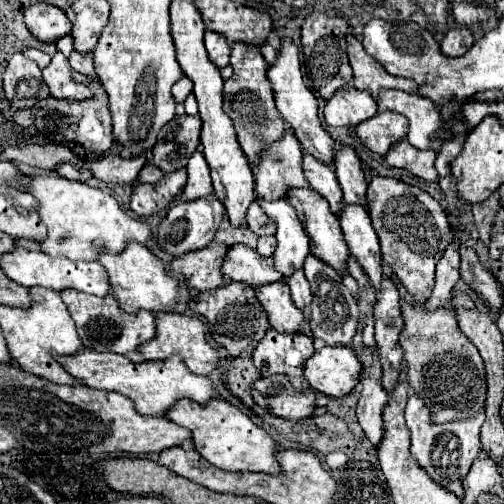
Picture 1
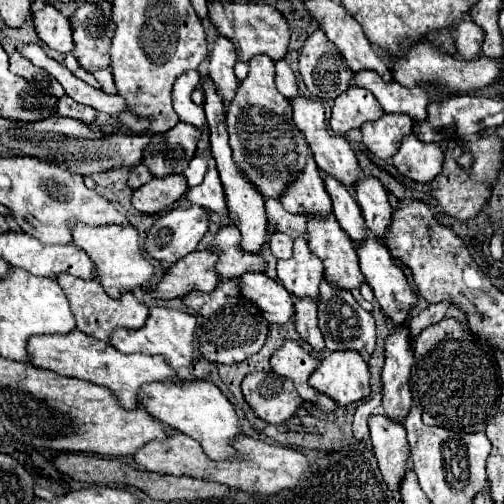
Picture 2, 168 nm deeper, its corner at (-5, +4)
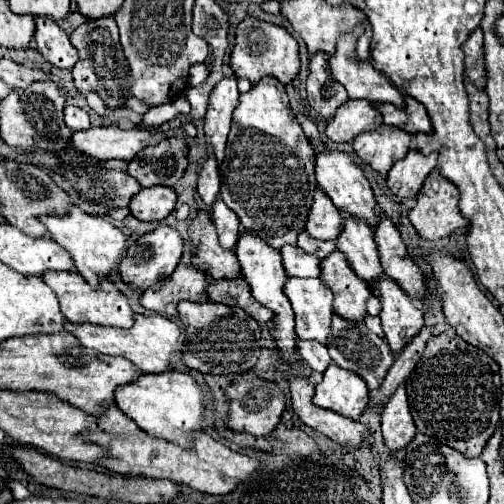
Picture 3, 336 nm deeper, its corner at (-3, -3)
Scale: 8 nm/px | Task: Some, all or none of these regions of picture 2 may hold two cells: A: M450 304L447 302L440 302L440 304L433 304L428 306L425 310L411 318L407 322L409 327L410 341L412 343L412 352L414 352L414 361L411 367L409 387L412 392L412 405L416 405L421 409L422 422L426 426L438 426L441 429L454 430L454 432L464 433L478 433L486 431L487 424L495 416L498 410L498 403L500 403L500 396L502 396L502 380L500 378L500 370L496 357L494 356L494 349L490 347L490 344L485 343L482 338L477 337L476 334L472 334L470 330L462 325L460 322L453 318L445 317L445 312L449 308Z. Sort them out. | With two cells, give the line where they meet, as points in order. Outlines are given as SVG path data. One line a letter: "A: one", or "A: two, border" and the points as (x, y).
A: two, border (446, 317), (425, 327), (412, 341)

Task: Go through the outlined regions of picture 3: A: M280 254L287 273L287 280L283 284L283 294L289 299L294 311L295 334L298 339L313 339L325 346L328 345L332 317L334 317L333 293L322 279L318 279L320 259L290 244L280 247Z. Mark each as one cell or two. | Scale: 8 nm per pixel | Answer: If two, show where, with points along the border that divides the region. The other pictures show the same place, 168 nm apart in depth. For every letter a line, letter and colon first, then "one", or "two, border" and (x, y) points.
A: two, border (287, 276), (296, 275), (299, 277), (317, 278)

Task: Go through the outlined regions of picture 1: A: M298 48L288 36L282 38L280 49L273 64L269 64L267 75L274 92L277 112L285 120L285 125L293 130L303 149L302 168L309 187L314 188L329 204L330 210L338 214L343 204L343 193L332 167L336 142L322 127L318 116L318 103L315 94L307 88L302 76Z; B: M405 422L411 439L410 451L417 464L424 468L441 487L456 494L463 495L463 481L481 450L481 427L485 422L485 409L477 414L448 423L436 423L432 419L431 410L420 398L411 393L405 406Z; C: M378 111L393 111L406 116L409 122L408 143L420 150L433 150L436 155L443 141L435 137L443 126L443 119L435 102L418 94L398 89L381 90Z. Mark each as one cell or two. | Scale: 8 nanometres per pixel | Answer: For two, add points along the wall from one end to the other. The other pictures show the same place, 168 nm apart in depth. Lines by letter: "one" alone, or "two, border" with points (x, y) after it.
A: two, border (303, 151), (309, 151), (316, 158), (331, 165)
B: one
C: one

